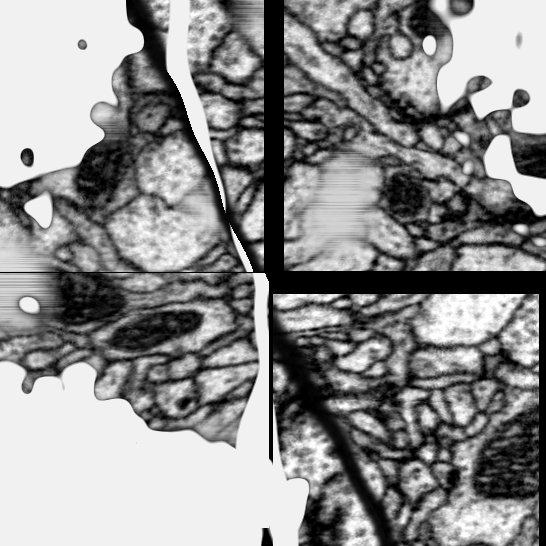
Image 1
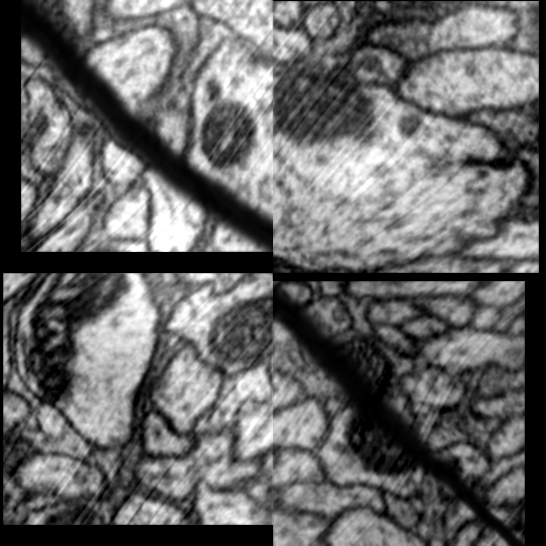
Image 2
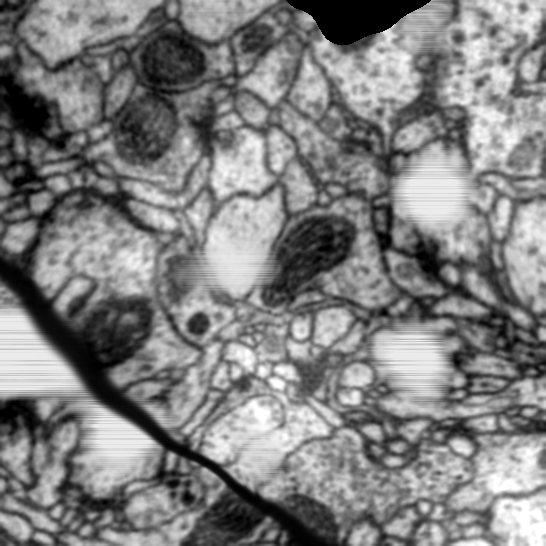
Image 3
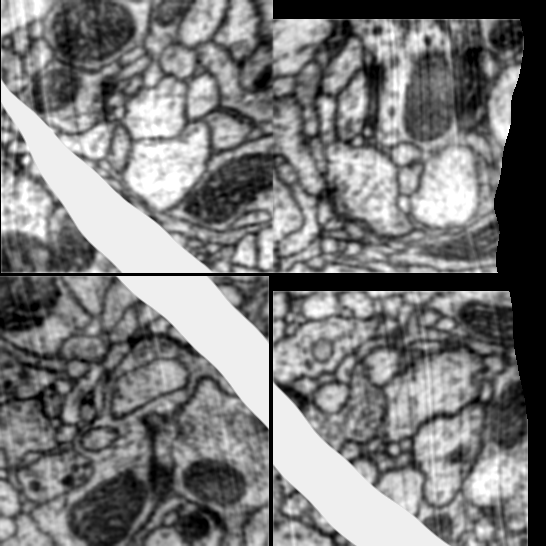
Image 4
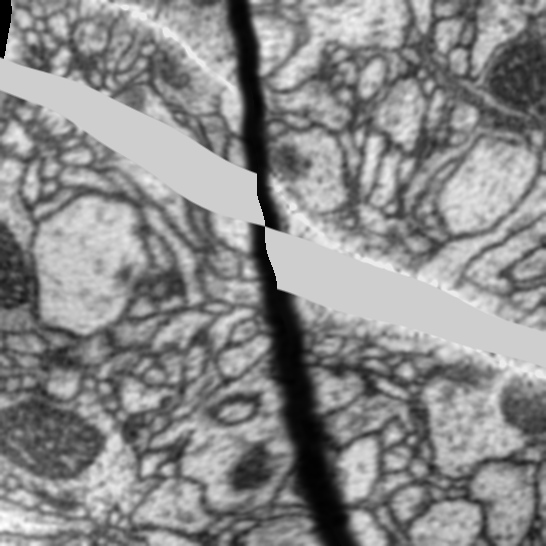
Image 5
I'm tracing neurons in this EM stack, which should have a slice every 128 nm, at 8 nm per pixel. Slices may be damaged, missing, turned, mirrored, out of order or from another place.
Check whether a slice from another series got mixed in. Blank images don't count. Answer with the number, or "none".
2

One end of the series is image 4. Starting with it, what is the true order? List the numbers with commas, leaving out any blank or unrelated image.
4, 3, 5, 1

